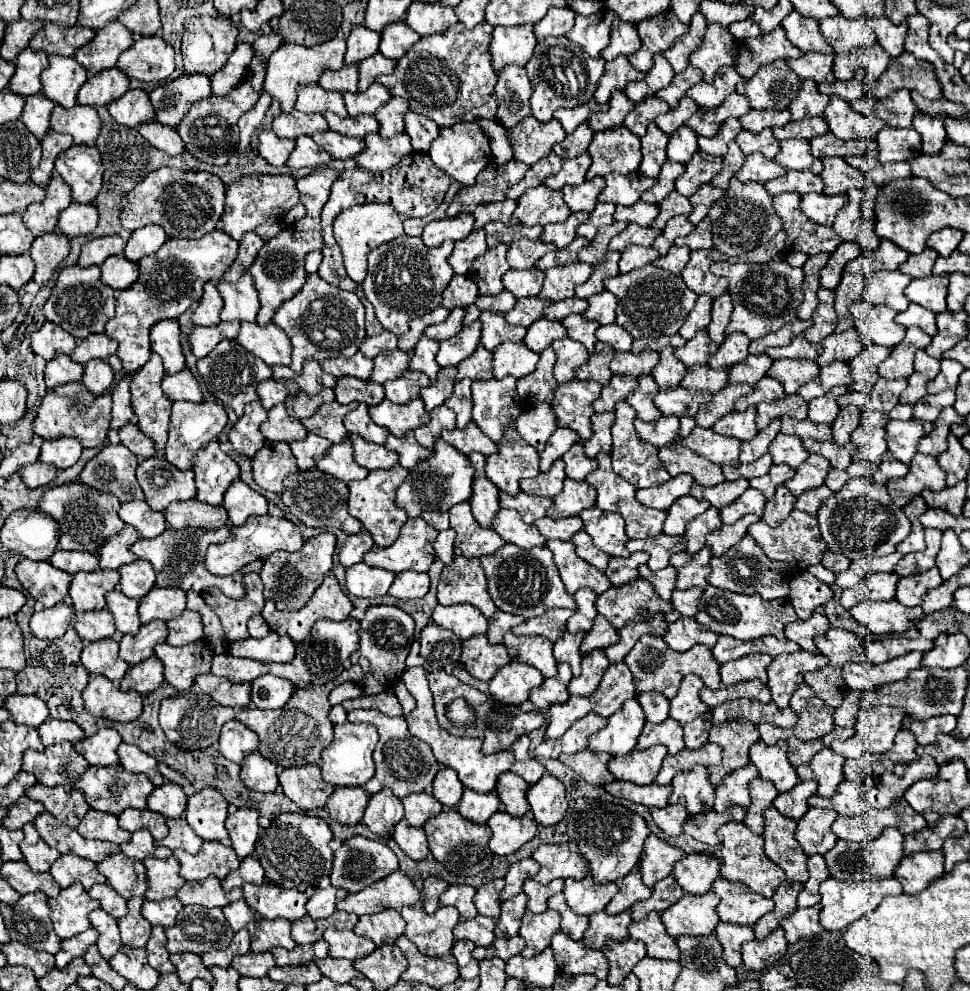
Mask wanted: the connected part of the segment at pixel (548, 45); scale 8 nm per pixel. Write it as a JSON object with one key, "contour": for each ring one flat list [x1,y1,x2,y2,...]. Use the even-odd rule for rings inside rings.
{"contour":[[565,36,545,38,535,46,533,58,527,62,525,70,533,84,531,110,533,116,541,122,549,122,557,108,575,108,589,102,597,90,597,82,603,74,605,60,589,58,575,42,569,42]]}

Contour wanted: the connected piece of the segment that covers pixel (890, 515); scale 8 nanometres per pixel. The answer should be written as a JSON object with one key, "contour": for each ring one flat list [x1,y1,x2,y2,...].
{"contour":[[867,478,849,480,841,492,829,498,817,512,821,536,829,550,845,554,849,560,873,556,887,556,895,552,895,546,907,538,911,522,901,508,893,506,887,488,871,484]]}

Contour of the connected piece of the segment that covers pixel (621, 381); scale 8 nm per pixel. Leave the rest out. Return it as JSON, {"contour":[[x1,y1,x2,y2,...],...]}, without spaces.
{"contour":[[613,376,611,382,603,388,599,400,593,402,595,412,611,412,615,404,627,400,627,396,637,388,637,378,633,376]]}

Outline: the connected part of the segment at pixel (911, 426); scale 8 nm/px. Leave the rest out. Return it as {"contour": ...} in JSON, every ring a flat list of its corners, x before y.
{"contour":[[913,418,913,420,907,420,907,422,891,420,885,430,887,430,887,446,893,452,893,456,899,462,909,464,911,458,917,454,919,440,925,438,927,434,931,434,933,426,917,422]]}

